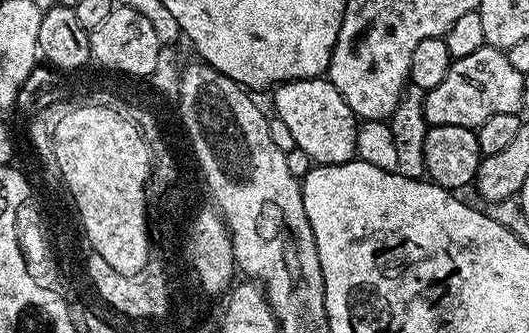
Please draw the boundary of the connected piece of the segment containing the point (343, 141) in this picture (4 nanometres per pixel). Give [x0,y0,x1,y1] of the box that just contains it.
[275,79,360,164]

